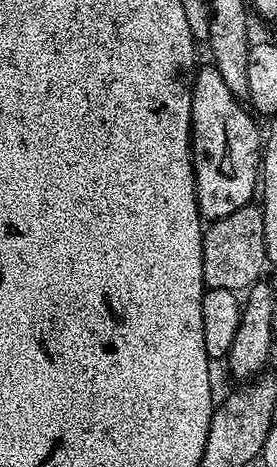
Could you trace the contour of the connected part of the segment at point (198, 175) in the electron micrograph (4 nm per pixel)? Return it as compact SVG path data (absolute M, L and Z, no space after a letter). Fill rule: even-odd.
M213 66L206 67L196 71L193 81L191 147L195 162L195 193L199 195L199 215L204 221L210 222L225 218L225 214L233 214L233 210L241 210L256 199L257 185L261 180L261 128L259 132L255 125L256 117L248 111L244 101L233 95L225 82L221 82L221 74L217 74Z

